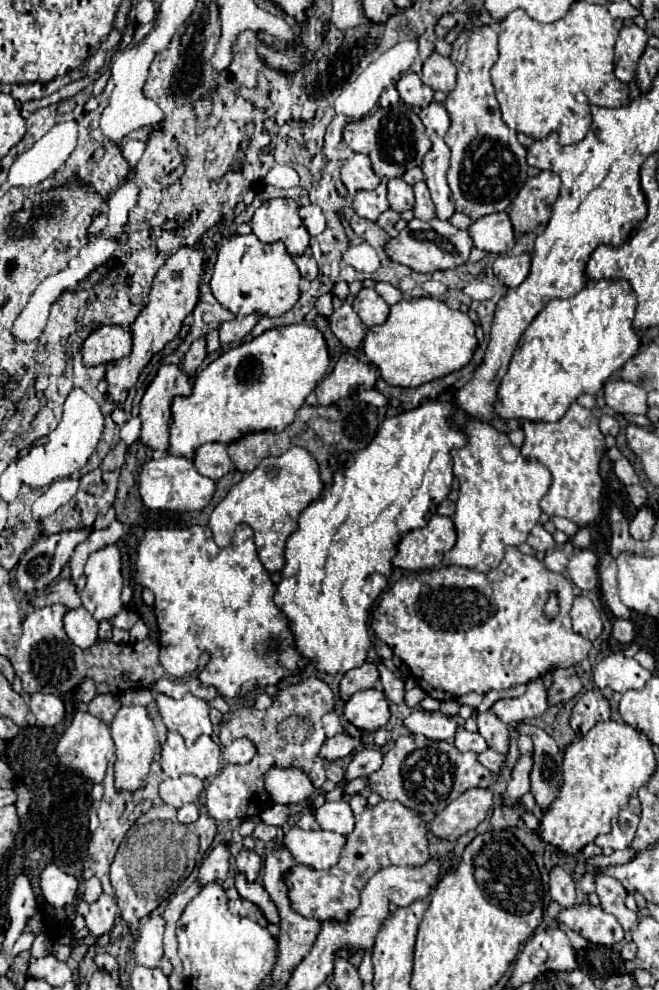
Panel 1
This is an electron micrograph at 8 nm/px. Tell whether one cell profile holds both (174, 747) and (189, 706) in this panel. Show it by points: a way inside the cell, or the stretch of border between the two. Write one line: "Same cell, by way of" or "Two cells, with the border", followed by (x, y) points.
Two cells, with the border (176, 733), (179, 733), (184, 738), (185, 744), (190, 748), (191, 744), (195, 744), (196, 739), (201, 737), (200, 735), (204, 735), (206, 727)

